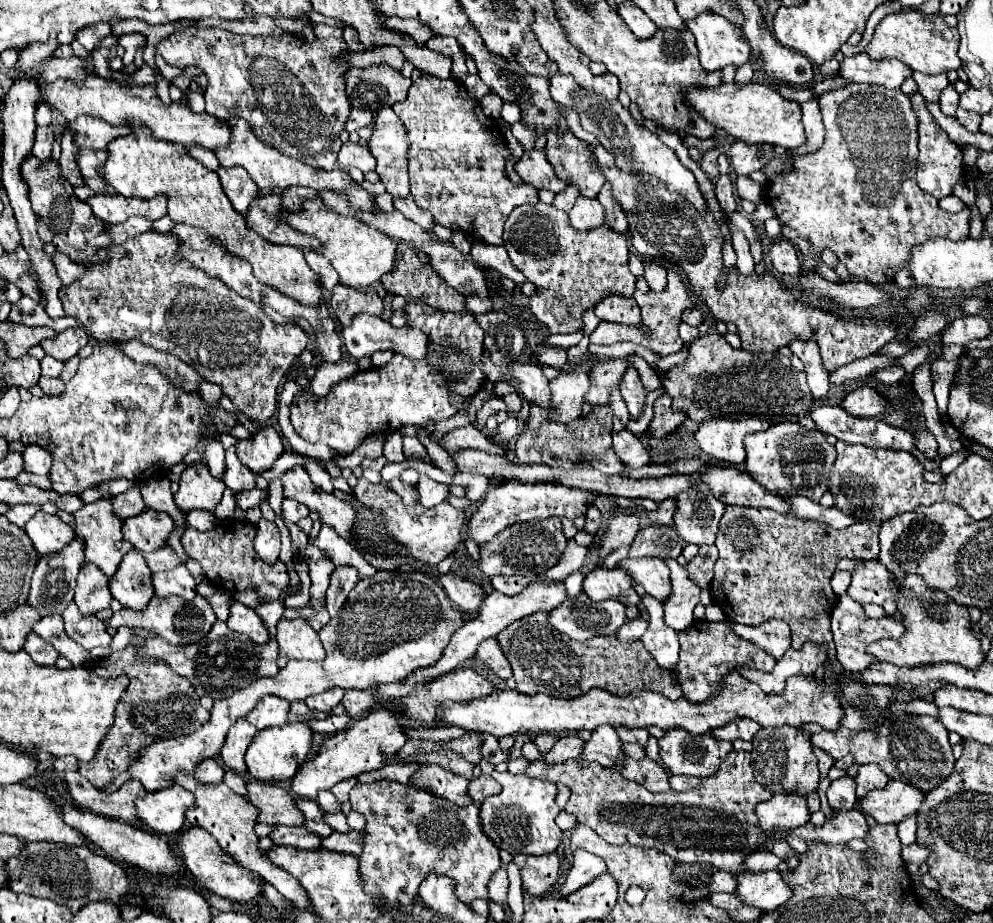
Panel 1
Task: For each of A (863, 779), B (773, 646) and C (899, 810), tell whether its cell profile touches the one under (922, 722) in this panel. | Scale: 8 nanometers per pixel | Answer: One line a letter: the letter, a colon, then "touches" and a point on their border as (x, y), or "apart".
A: touches (879, 766)
B: apart
C: touches (908, 783)

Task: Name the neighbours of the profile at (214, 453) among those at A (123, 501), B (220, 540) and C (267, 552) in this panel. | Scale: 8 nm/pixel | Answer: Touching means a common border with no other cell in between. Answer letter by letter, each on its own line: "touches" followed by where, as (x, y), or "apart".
A: apart
B: apart
C: apart

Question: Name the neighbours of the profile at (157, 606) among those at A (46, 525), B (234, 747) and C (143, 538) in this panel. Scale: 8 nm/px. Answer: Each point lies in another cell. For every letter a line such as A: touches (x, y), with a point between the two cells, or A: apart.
A: apart
B: apart
C: apart

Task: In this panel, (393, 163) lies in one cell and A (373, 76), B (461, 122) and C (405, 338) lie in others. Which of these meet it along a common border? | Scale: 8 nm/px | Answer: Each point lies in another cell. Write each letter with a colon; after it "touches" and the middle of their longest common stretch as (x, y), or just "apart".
A: touches (383, 108)
B: touches (407, 147)
C: apart

